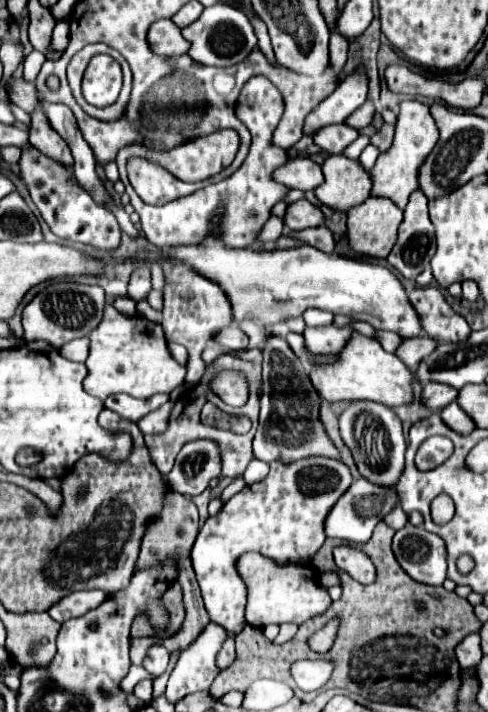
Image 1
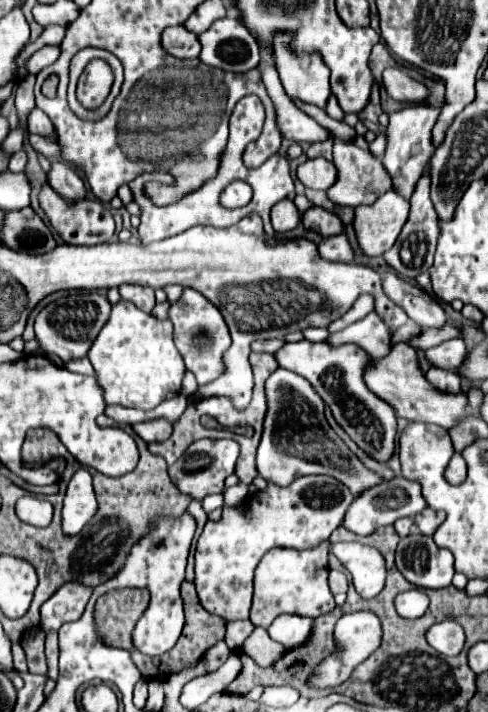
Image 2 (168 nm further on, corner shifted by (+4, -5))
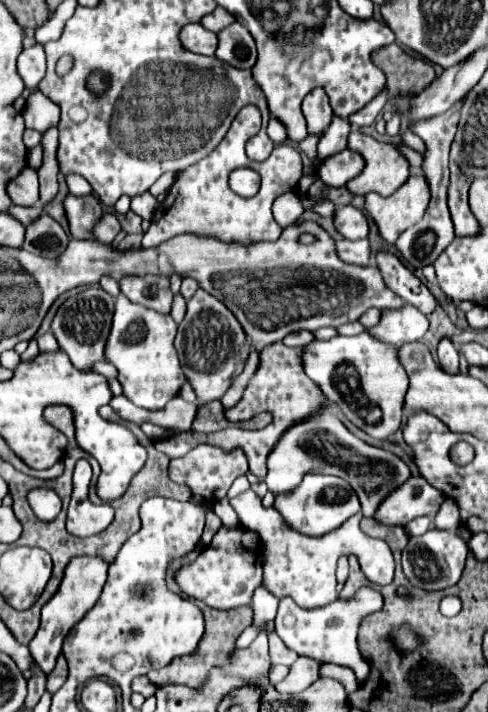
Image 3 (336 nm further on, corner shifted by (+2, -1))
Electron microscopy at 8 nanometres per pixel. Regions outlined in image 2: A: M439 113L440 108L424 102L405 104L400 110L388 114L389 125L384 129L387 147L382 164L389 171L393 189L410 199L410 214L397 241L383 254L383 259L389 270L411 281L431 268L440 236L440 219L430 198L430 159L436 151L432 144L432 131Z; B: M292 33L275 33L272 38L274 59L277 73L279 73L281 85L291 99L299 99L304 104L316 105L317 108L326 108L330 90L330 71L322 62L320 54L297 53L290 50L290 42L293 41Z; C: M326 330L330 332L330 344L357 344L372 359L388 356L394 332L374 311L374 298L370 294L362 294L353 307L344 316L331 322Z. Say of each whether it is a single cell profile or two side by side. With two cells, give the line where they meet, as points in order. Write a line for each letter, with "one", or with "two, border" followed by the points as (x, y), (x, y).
A: two, border (429, 163), (424, 166), (410, 195), (410, 199)
B: one
C: two, border (373, 311), (364, 318), (358, 319), (342, 329), (330, 333)

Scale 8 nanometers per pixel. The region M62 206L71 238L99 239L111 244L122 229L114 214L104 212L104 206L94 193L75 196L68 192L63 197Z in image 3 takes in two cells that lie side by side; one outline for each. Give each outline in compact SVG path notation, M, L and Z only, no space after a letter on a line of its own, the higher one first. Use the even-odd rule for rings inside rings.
M68 192L62 201L65 217L70 229L70 237L75 239L94 239L92 228L100 219L103 205L94 193L75 196Z
M102 212L100 219L95 221L92 228L94 239L99 239L105 244L111 244L122 229L117 217L109 212Z

